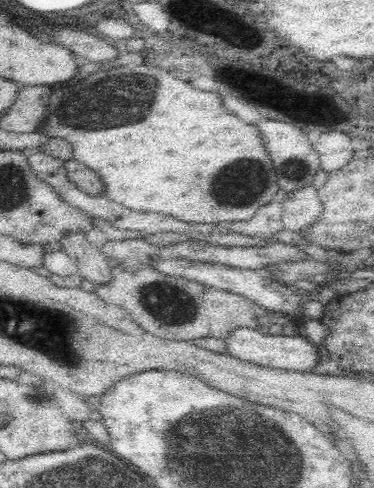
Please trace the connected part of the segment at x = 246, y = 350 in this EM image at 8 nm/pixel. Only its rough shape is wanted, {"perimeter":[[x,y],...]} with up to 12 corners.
{"perimeter":[[238,328],[227,355],[268,369],[306,372],[317,362],[307,338]]}

